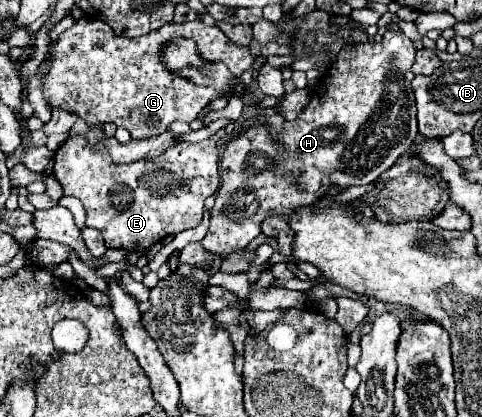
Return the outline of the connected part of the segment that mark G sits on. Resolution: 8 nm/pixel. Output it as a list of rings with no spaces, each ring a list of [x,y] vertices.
[[[80,18],[78,24],[70,30],[66,30],[64,34],[58,36],[58,40],[54,42],[52,50],[54,56],[50,58],[50,68],[42,78],[42,94],[44,100],[48,102],[50,108],[62,108],[66,112],[72,112],[78,116],[78,120],[84,120],[90,126],[98,126],[98,124],[106,124],[112,122],[120,128],[126,128],[132,138],[150,138],[150,136],[158,136],[162,134],[170,122],[180,120],[180,122],[192,122],[200,110],[214,98],[222,96],[222,92],[216,92],[214,88],[202,88],[192,84],[190,80],[184,80],[172,72],[168,72],[164,68],[164,64],[158,58],[158,50],[172,38],[176,36],[184,36],[184,38],[192,38],[198,44],[198,52],[206,58],[206,60],[222,60],[232,72],[234,76],[240,76],[244,70],[252,68],[252,52],[250,46],[242,46],[232,42],[218,26],[206,26],[200,20],[192,20],[192,22],[184,22],[184,24],[164,24],[158,30],[152,30],[140,38],[124,38],[124,36],[116,36],[112,34],[112,28],[108,28],[108,24],[104,24],[98,18]]]

